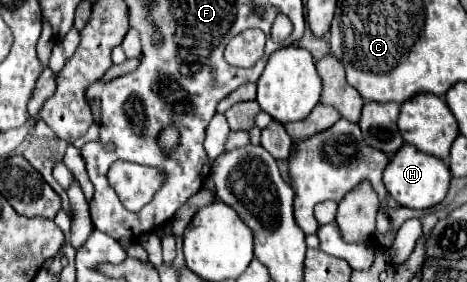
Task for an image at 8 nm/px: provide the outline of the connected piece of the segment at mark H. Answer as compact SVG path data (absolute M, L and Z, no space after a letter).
M403 145L389 161L387 169L383 171L383 183L389 191L389 195L403 207L411 209L429 209L441 203L449 191L451 173L443 159L433 157L429 153L421 153L413 145Z

